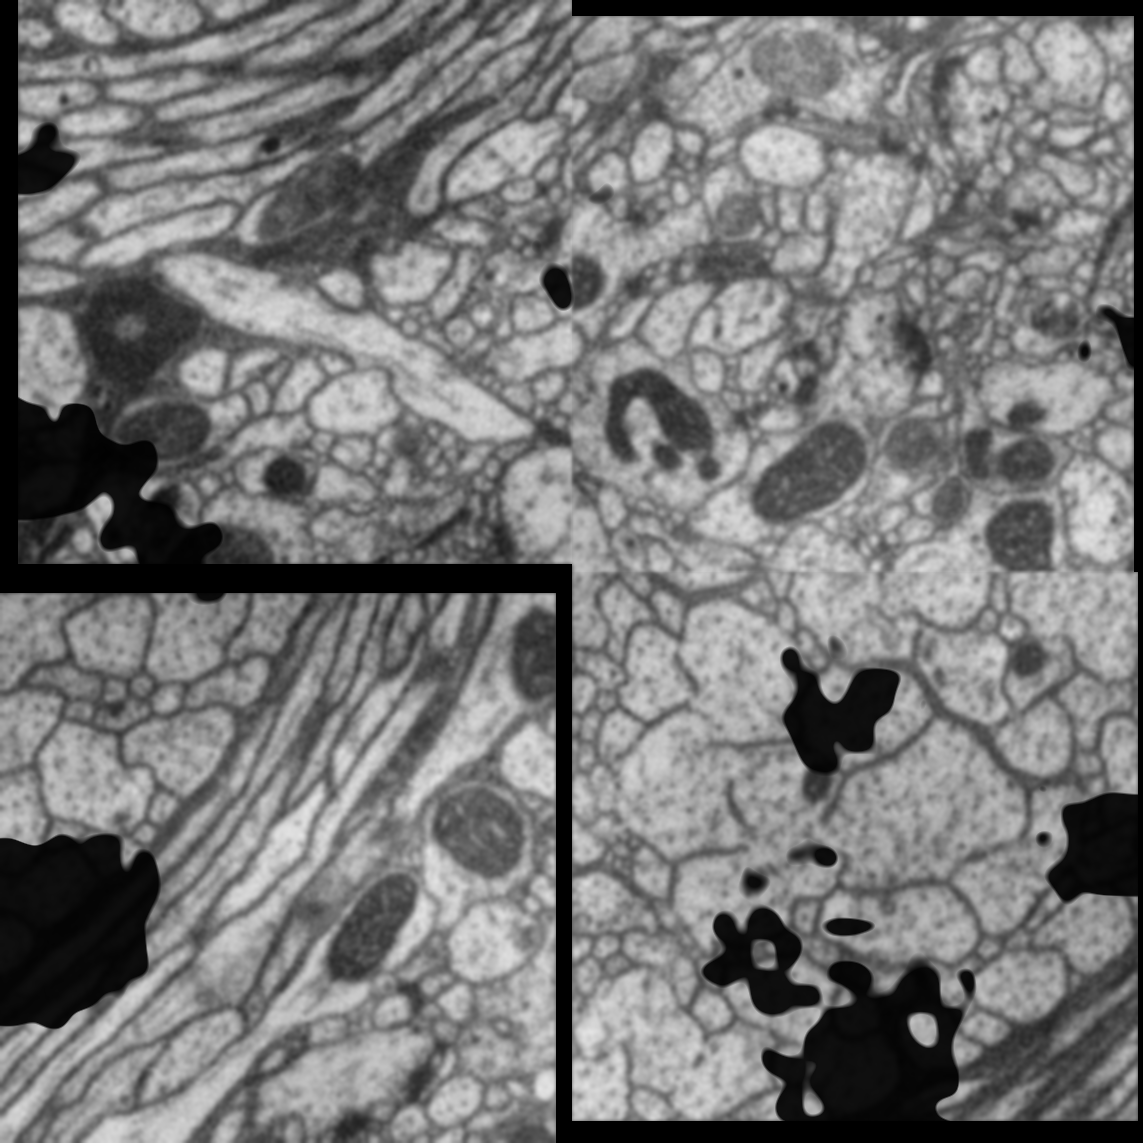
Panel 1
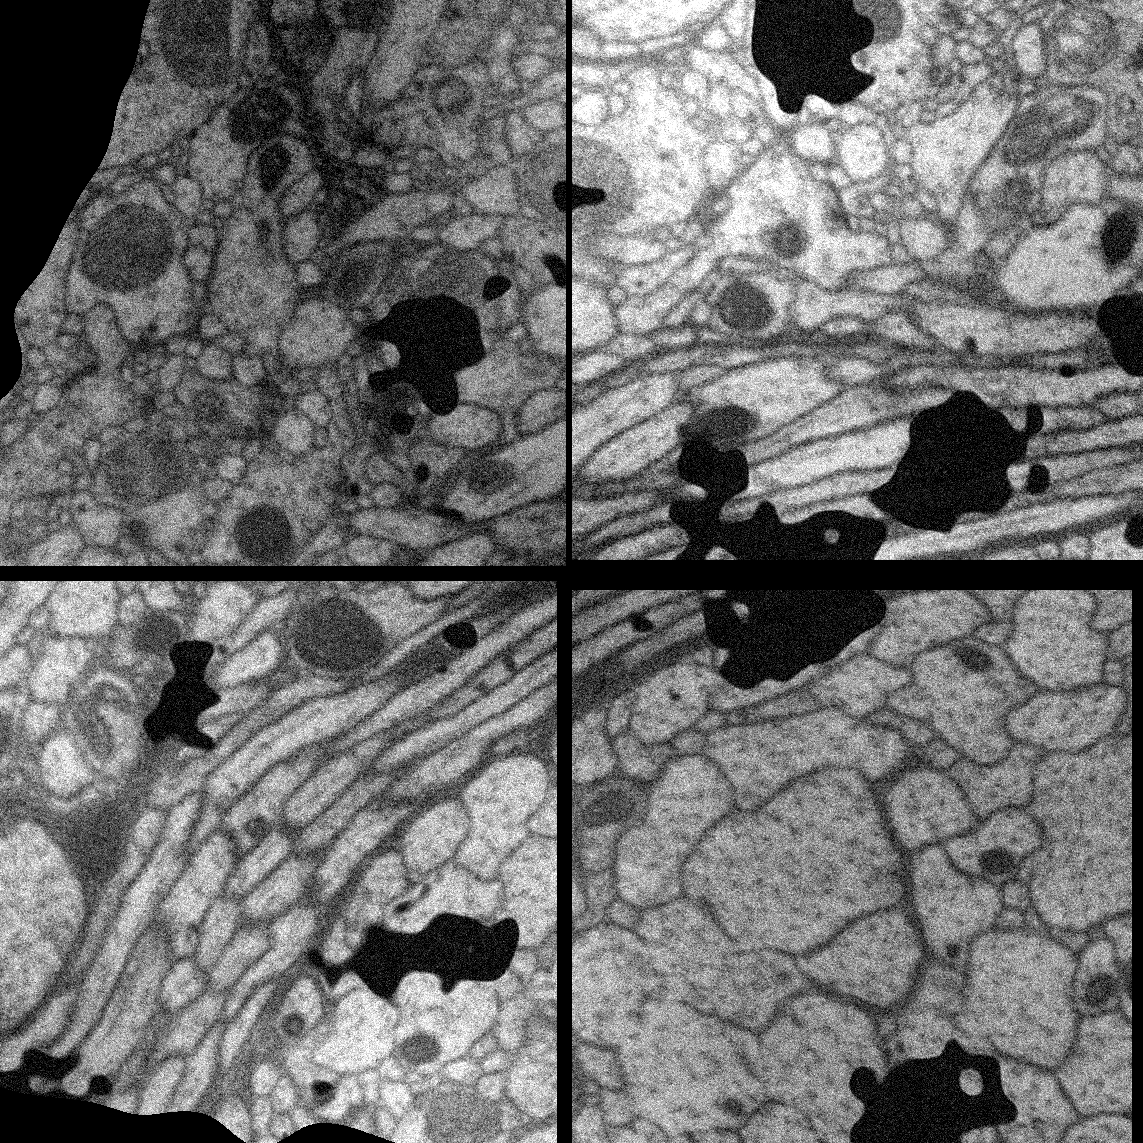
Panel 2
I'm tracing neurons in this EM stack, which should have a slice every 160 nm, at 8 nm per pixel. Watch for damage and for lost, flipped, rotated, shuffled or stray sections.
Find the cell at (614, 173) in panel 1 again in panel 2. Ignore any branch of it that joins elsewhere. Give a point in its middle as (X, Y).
(472, 426)

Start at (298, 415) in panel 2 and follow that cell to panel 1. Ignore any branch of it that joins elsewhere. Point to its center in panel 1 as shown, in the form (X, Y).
(530, 315)

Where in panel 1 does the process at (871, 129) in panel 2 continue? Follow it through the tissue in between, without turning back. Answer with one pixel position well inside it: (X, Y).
(455, 1103)

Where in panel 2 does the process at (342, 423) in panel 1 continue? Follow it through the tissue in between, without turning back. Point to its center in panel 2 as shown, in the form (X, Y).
(86, 601)

